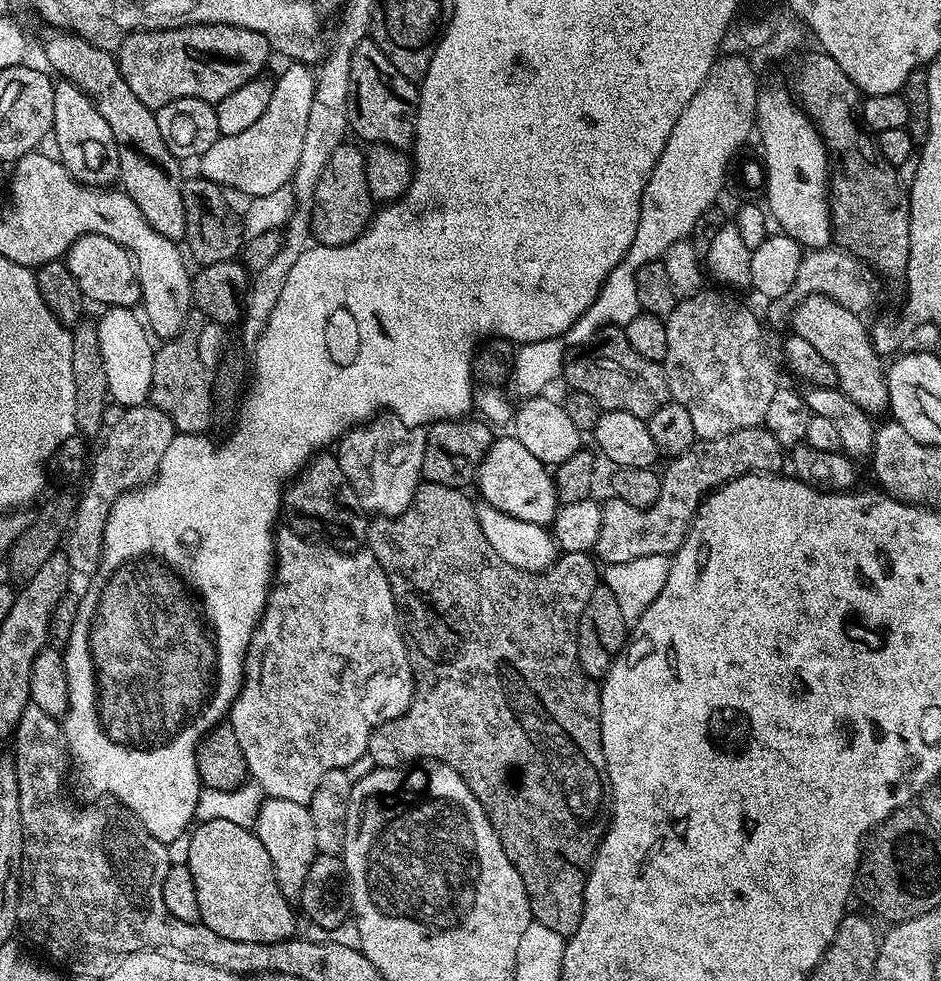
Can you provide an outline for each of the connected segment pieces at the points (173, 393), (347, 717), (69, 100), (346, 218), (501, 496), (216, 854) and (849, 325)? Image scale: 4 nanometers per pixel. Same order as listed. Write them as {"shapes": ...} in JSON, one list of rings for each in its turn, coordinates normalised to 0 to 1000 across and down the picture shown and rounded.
{"shapes":[[[[202,332],[188,339],[183,346],[175,346],[165,356],[163,365],[163,389],[157,408],[171,416],[186,431],[188,441],[217,442],[226,435],[225,430],[225,388],[226,380],[221,379],[213,364],[213,343]]],[[[302,536],[302,537],[299,537],[299,538],[298,538],[298,539],[296,539],[296,541],[294,541],[294,542],[293,542],[293,543],[292,543],[292,546],[291,546],[291,594],[290,594],[290,596],[289,596],[289,598],[288,598],[288,600],[287,600],[287,602],[286,602],[286,606],[285,606],[285,615],[284,615],[284,616],[282,616],[282,617],[281,617],[281,623],[279,623],[279,625],[278,625],[278,627],[277,627],[277,630],[276,630],[276,634],[275,634],[275,637],[274,637],[274,656],[275,656],[275,652],[276,652],[276,665],[275,665],[275,663],[274,663],[274,662],[272,662],[272,659],[268,659],[268,660],[265,660],[265,663],[264,663],[264,668],[262,668],[262,670],[261,670],[261,673],[262,673],[262,676],[264,676],[264,677],[265,677],[265,678],[268,678],[268,677],[272,677],[272,676],[274,676],[274,675],[275,675],[275,673],[276,673],[276,686],[274,686],[274,687],[273,687],[273,689],[272,689],[272,694],[270,694],[270,695],[269,695],[269,697],[268,697],[268,698],[266,698],[266,697],[267,697],[267,696],[265,696],[265,697],[264,697],[264,698],[262,698],[262,699],[259,699],[259,700],[256,700],[256,702],[255,702],[255,708],[254,708],[254,709],[252,709],[252,710],[251,710],[251,715],[250,715],[250,716],[249,716],[249,717],[248,717],[248,718],[247,718],[247,721],[245,721],[245,723],[244,723],[244,740],[245,740],[245,742],[247,742],[247,743],[248,743],[248,744],[249,744],[249,748],[250,748],[250,749],[251,749],[251,751],[252,751],[252,752],[253,752],[253,760],[257,760],[257,769],[261,769],[261,781],[262,781],[262,782],[264,782],[264,790],[265,790],[265,792],[267,792],[267,794],[268,794],[268,795],[269,795],[269,796],[271,796],[271,798],[272,798],[272,799],[273,799],[273,800],[274,800],[274,802],[275,802],[275,804],[276,804],[276,806],[277,806],[277,808],[279,808],[279,810],[281,810],[281,811],[282,811],[282,812],[285,812],[285,813],[288,813],[288,814],[291,814],[291,815],[303,815],[303,817],[304,817],[304,818],[312,818],[312,819],[313,819],[313,820],[322,820],[322,821],[324,821],[324,822],[326,822],[326,821],[327,821],[327,819],[328,819],[328,818],[329,818],[329,813],[334,813],[334,805],[338,805],[338,797],[342,797],[342,789],[351,789],[351,785],[355,785],[355,784],[356,784],[356,783],[365,783],[365,784],[367,784],[367,785],[370,785],[370,784],[373,784],[373,782],[372,782],[372,781],[373,781],[373,779],[378,779],[378,778],[380,778],[380,777],[382,777],[382,775],[383,775],[383,774],[384,774],[384,775],[385,775],[385,776],[386,776],[386,775],[387,775],[387,774],[388,774],[388,771],[389,771],[389,768],[390,768],[390,765],[391,765],[391,757],[392,757],[392,756],[393,756],[393,748],[394,748],[394,747],[395,747],[395,745],[397,745],[397,743],[400,743],[400,742],[401,742],[401,741],[402,741],[402,740],[403,740],[403,739],[404,739],[404,738],[409,738],[409,737],[410,737],[410,736],[414,736],[414,735],[416,735],[416,734],[418,734],[418,733],[419,733],[419,732],[423,732],[423,731],[424,731],[424,730],[426,730],[426,728],[427,728],[427,727],[429,727],[429,725],[430,725],[430,724],[433,724],[433,722],[435,722],[435,720],[437,720],[437,719],[438,719],[438,718],[439,718],[439,709],[440,709],[440,708],[442,708],[442,695],[443,695],[443,690],[442,690],[442,689],[441,689],[441,688],[440,688],[440,685],[439,685],[439,689],[438,689],[438,673],[437,673],[437,671],[436,671],[436,670],[434,670],[434,661],[435,661],[435,657],[434,657],[434,656],[433,656],[433,655],[431,655],[431,652],[430,652],[430,656],[431,656],[431,657],[429,657],[429,652],[428,652],[428,650],[427,650],[427,649],[425,649],[425,640],[424,640],[424,638],[423,638],[423,637],[421,637],[421,627],[423,627],[423,621],[422,621],[422,619],[421,619],[421,611],[419,611],[419,609],[418,609],[418,608],[417,608],[417,602],[416,602],[416,601],[414,601],[414,597],[413,597],[413,596],[412,596],[412,590],[411,590],[411,589],[410,589],[410,585],[409,585],[409,584],[408,584],[408,582],[407,582],[407,581],[406,581],[406,577],[402,577],[402,573],[401,573],[401,572],[400,572],[400,570],[397,570],[397,568],[395,568],[395,565],[394,565],[394,563],[392,563],[392,562],[390,562],[390,561],[384,561],[384,562],[382,562],[382,563],[360,563],[360,562],[359,562],[359,561],[358,561],[358,560],[357,560],[357,559],[350,559],[350,558],[349,558],[349,556],[348,556],[348,555],[341,555],[341,554],[339,554],[339,552],[337,552],[337,551],[336,551],[336,550],[335,550],[335,549],[332,549],[332,548],[324,548],[324,547],[322,547],[322,546],[318,546],[318,545],[317,545],[317,543],[316,543],[316,542],[312,542],[312,541],[310,541],[310,539],[309,539],[309,538],[307,538],[307,537],[305,537],[305,536]]],[[[65,81],[57,92],[57,124],[54,138],[60,139],[62,162],[84,188],[95,194],[111,194],[124,187],[128,177],[125,149],[113,120],[98,107],[98,102],[82,86]]],[[[367,145],[357,150],[351,165],[346,165],[346,173],[342,173],[342,181],[338,181],[338,190],[332,203],[329,241],[337,250],[358,253],[371,249],[373,245],[387,239],[391,225],[395,223],[397,205],[389,183],[387,156],[386,150],[377,151],[373,145]]],[[[547,443],[524,448],[514,468],[510,470],[509,493],[514,505],[511,506],[513,513],[523,514],[546,528],[555,528],[555,532],[582,536],[591,528],[593,507],[588,482],[583,474],[563,463]]],[[[239,836],[209,839],[202,848],[199,882],[202,891],[206,891],[206,903],[210,903],[213,941],[227,948],[227,952],[249,956],[249,960],[279,962],[316,953],[311,918],[300,911],[287,871],[283,871],[283,862],[278,862],[268,844]]],[[[858,302],[849,307],[842,318],[841,337],[847,343],[857,345],[861,353],[866,353],[869,361],[886,373],[886,381],[893,399],[902,404],[911,414],[923,422],[938,420],[944,411],[944,389],[942,375],[937,370],[937,364],[931,359],[923,343],[923,335],[918,334],[915,323],[909,318],[891,312],[877,302]]]]}

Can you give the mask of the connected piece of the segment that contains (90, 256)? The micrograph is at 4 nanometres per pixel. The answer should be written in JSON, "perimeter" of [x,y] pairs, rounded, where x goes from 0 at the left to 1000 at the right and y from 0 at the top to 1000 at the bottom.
{"perimeter":[[[84,241],[73,255],[70,268],[74,279],[79,279],[79,287],[87,296],[87,300],[98,309],[107,312],[123,311],[140,314],[150,309],[149,288],[146,285],[146,272],[142,262],[136,254],[131,253],[112,241]]]}

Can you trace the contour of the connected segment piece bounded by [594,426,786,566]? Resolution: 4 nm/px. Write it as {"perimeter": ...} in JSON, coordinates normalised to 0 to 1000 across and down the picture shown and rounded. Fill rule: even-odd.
{"perimeter":[[[804,434],[802,436],[790,436],[780,438],[776,442],[767,442],[767,446],[755,446],[753,449],[741,448],[725,464],[709,470],[710,478],[705,478],[701,490],[704,499],[699,508],[687,518],[675,518],[670,512],[658,508],[641,511],[638,523],[640,524],[640,536],[635,540],[635,552],[631,560],[631,567],[639,576],[647,577],[655,574],[672,573],[674,570],[687,569],[688,566],[717,565],[723,559],[740,529],[740,521],[744,518],[746,511],[758,499],[775,489],[782,489],[786,485],[798,485],[800,483],[825,483],[835,473],[835,459],[818,442],[816,436]]]}

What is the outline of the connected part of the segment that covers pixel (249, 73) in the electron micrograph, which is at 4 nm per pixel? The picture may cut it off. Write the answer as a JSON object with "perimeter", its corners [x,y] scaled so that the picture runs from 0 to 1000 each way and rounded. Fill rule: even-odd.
{"perimeter":[[[203,24],[197,29],[177,29],[171,33],[140,33],[125,50],[125,64],[134,88],[142,92],[147,104],[159,111],[171,110],[189,100],[210,100],[226,108],[240,96],[249,96],[253,88],[273,81],[285,65],[287,50],[285,41],[270,31],[261,31],[243,24]]]}

